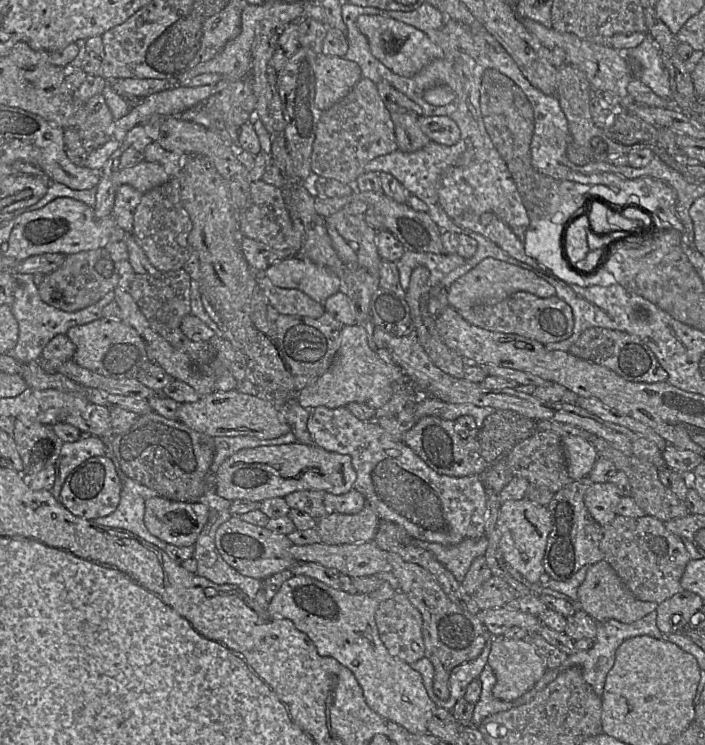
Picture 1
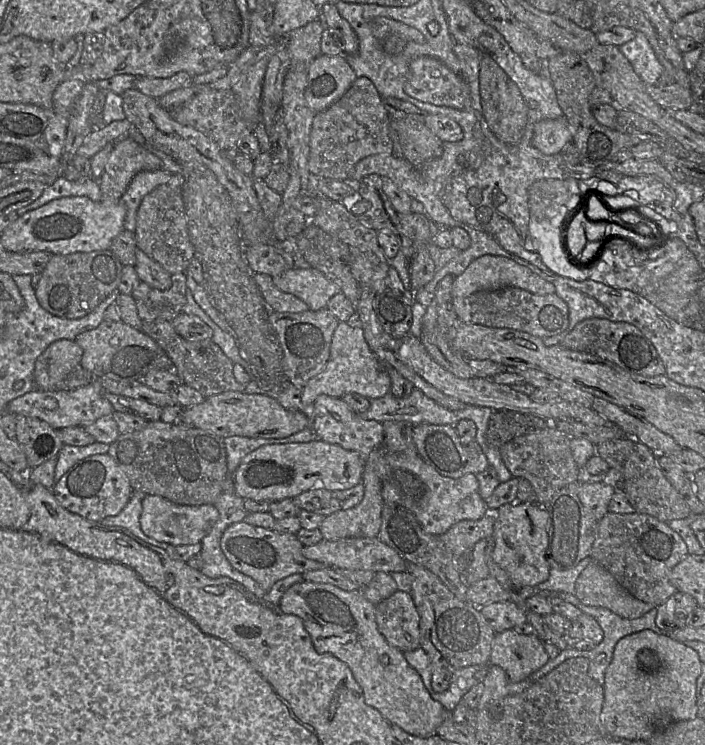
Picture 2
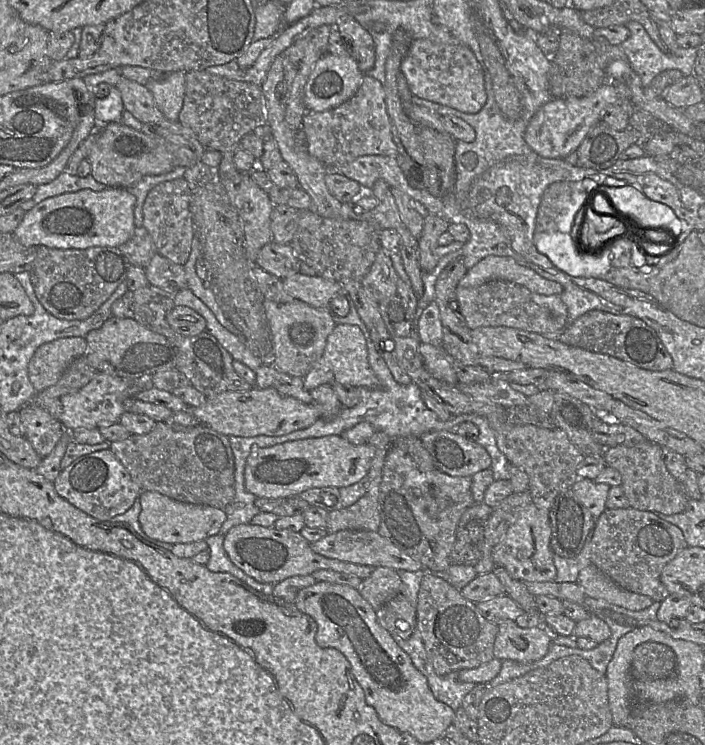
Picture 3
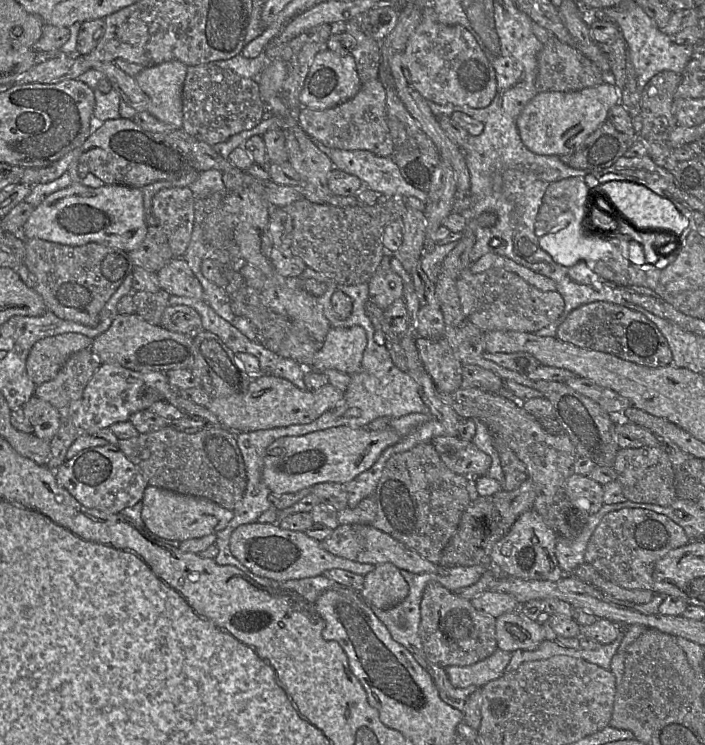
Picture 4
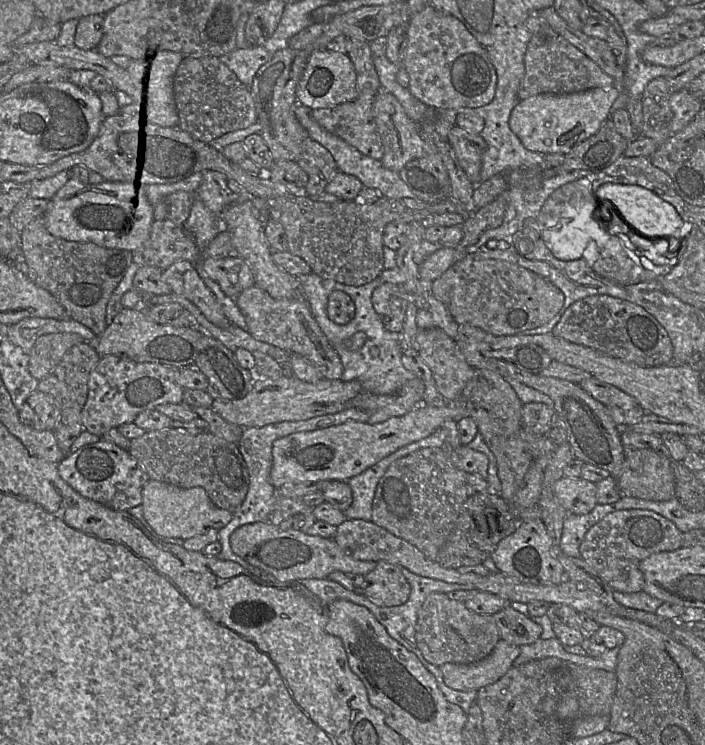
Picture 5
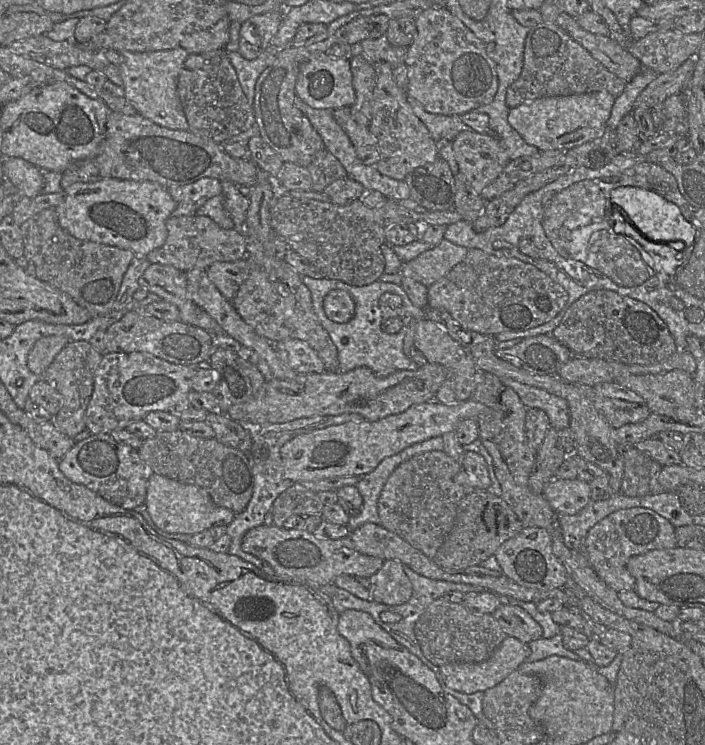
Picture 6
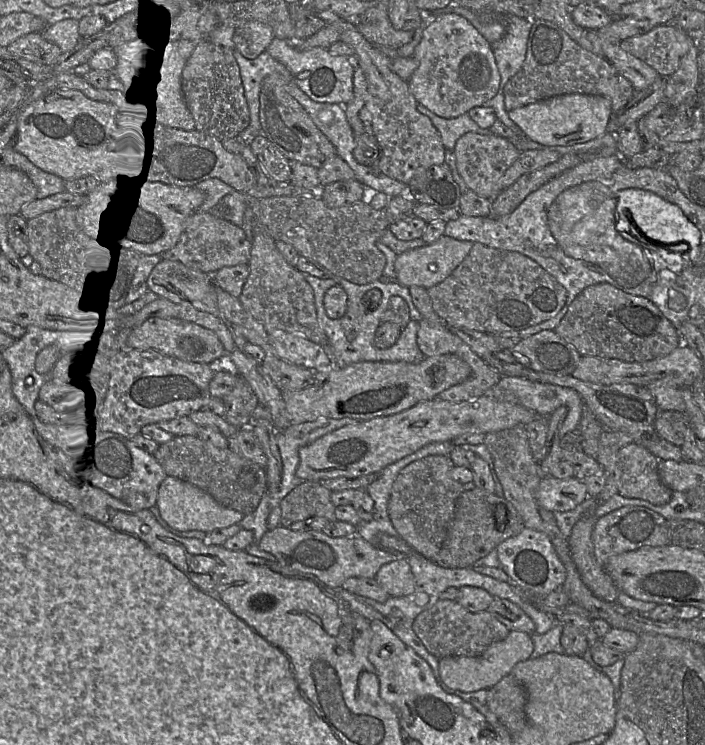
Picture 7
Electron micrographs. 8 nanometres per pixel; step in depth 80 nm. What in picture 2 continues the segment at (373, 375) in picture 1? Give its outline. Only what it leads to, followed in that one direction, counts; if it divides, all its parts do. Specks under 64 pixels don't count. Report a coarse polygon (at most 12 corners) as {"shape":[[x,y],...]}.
{"shape":[[339,322],[324,369],[301,400],[391,388],[388,367],[371,351],[361,322]]}

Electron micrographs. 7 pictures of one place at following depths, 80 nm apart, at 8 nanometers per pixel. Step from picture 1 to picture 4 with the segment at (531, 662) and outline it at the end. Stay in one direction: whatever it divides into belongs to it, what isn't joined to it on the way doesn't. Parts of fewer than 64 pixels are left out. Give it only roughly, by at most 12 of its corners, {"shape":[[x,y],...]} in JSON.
{"shape":[[519,610],[496,618],[497,648],[535,650],[546,630]]}

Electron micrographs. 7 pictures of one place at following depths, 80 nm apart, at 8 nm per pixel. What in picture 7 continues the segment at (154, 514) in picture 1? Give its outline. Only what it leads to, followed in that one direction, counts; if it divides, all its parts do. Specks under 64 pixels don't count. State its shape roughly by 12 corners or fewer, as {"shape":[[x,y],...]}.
{"shape":[[170,475],[156,507],[179,531],[208,532],[244,515]]}

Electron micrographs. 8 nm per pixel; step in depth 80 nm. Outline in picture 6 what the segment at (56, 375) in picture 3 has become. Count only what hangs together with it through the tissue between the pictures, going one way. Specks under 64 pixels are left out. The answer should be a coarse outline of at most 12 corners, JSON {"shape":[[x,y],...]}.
{"shape":[[66,336],[38,339],[29,370],[42,375],[69,342]]}

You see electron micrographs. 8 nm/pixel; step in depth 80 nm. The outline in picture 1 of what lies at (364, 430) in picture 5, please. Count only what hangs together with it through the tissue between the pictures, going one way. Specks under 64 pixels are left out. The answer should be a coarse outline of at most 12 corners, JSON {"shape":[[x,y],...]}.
{"shape":[[299,442],[241,449],[215,472],[230,501],[342,495],[351,457]]}

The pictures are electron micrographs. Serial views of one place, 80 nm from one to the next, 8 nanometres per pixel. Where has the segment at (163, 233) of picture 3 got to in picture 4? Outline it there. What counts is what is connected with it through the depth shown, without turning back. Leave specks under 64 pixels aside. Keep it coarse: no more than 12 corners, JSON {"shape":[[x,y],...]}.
{"shape":[[191,189],[160,190],[152,213],[174,258],[184,258],[195,223]]}

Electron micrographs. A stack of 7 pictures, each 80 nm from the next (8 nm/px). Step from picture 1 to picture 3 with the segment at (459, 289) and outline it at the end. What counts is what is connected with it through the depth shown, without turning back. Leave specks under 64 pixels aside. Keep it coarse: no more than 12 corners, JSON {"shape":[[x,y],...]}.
{"shape":[[489,255],[466,270],[458,285],[505,280],[541,295],[562,286],[512,257]]}

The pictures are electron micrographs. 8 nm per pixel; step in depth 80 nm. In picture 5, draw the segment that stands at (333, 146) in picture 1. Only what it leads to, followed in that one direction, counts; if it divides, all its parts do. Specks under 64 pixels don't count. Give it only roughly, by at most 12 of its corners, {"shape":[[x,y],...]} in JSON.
{"shape":[[374,98],[312,110],[313,119],[380,160]]}

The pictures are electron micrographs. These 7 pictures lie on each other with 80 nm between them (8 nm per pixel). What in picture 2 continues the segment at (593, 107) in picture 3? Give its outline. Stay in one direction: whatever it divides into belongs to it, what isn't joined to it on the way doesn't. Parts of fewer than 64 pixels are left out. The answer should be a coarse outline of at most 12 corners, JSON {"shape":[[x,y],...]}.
{"shape":[[565,117],[534,126],[532,145],[547,155],[573,142]]}

